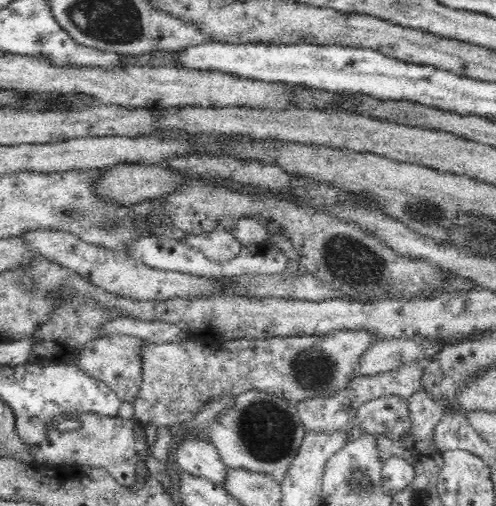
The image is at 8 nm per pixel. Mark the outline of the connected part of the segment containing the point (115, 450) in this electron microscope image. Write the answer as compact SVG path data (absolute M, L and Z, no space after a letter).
M66 411L68 418L78 419L81 427L70 431L45 429L45 439L40 443L28 444L32 461L43 467L67 466L68 464L100 467L112 478L129 488L137 481L136 465L145 463L148 456L148 442L145 427L134 419L116 416L101 416L91 411Z

